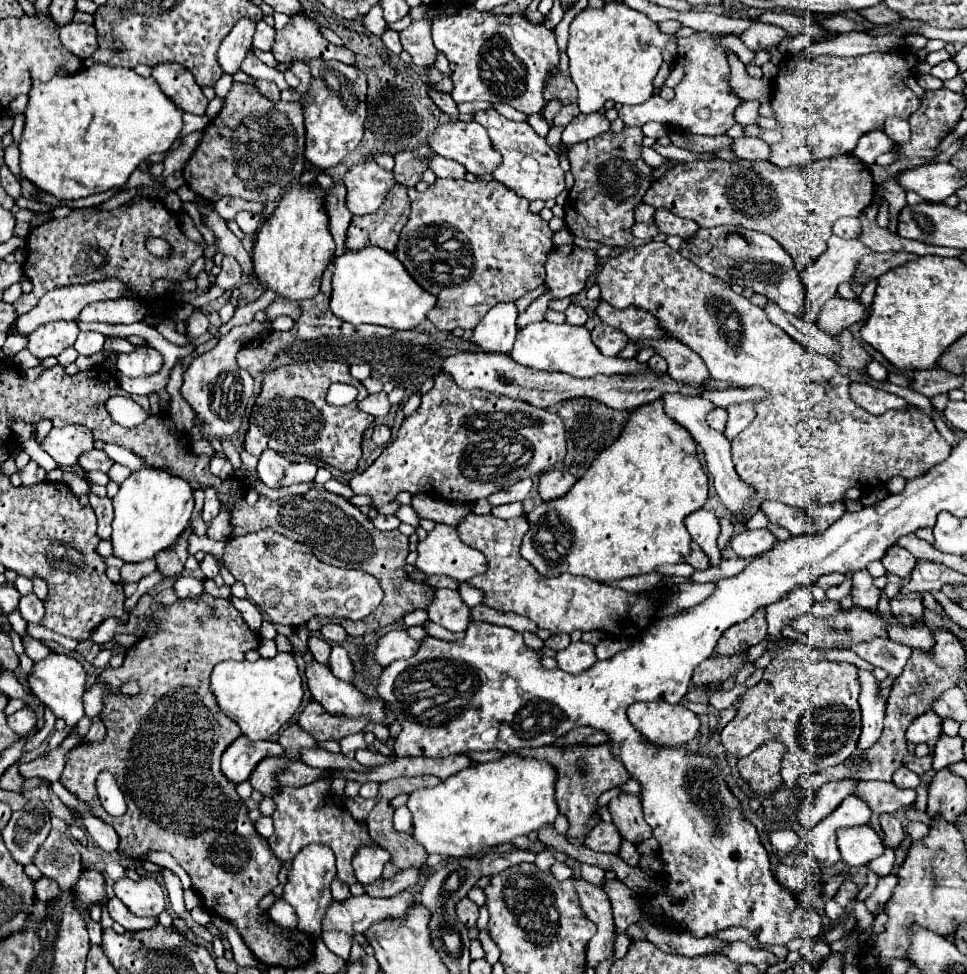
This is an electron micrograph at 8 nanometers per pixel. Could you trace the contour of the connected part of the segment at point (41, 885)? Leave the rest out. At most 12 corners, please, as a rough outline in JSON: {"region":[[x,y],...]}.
{"region":[[49,877],[35,881],[35,897],[49,901],[61,893]]}

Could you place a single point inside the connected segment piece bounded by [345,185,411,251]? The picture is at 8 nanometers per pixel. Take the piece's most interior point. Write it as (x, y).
(381, 229)

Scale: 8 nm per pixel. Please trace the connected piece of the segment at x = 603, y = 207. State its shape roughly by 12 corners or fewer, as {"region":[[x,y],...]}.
{"region":[[639,127],[569,147],[571,235],[633,241],[651,187]]}

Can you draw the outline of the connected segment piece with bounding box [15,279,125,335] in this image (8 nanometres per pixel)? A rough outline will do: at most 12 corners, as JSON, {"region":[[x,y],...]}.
{"region":[[117,279],[45,293],[15,321],[29,335],[49,321],[75,321],[83,307],[125,297]]}

